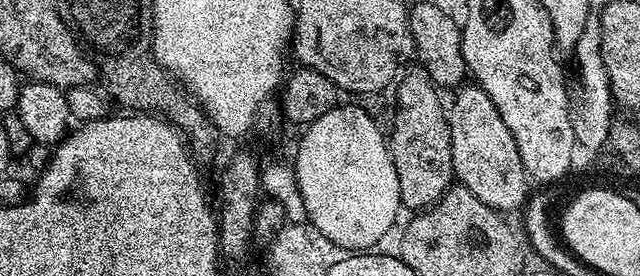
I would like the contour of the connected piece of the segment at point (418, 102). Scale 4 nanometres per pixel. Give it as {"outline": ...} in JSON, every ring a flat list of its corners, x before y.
{"outline":[[416,70,402,80,400,78,397,86,397,111,392,128,388,130,387,146,396,165,403,207,407,211,418,212,434,205,452,184,454,165,450,123,437,87,423,71]]}

